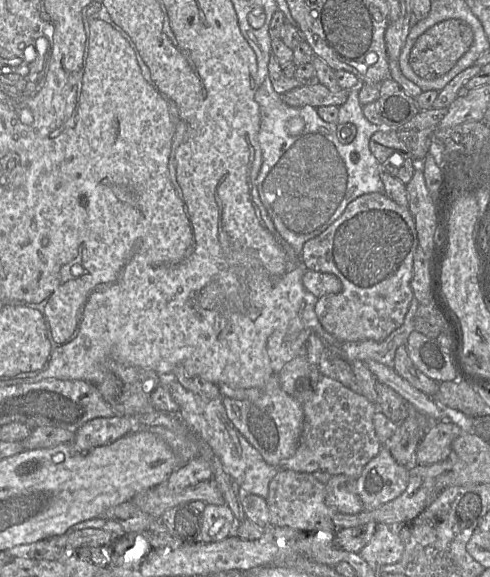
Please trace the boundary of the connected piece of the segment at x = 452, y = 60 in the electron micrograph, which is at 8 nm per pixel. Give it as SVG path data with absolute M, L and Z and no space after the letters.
M448 19L439 22L415 41L409 55L409 63L413 71L421 78L433 80L446 74L457 61L469 50L473 43L473 31L462 20Z

